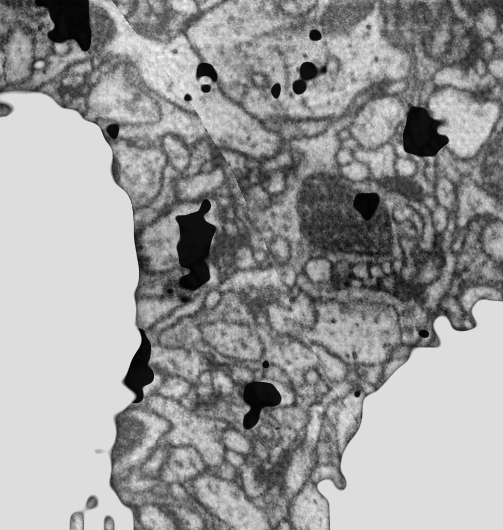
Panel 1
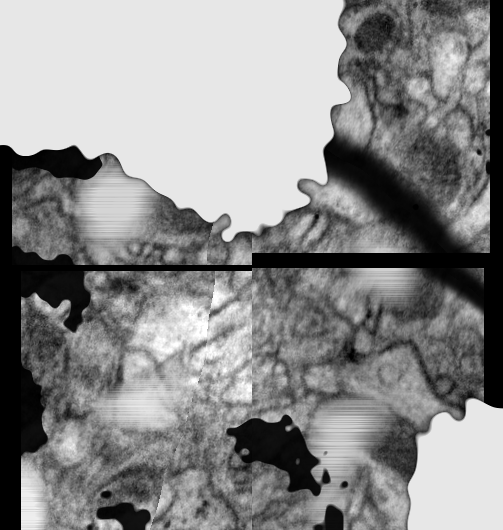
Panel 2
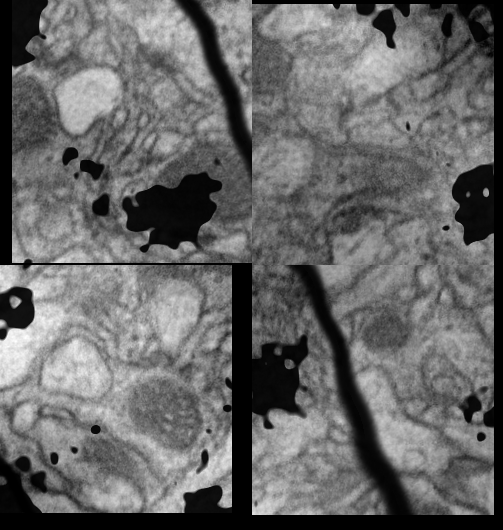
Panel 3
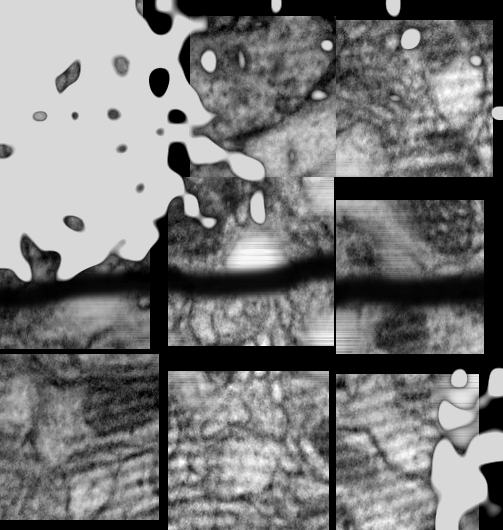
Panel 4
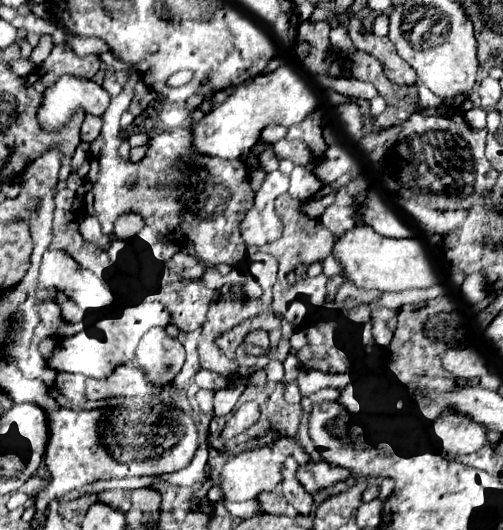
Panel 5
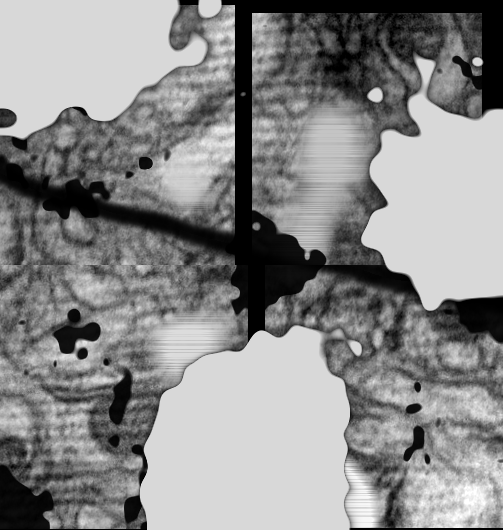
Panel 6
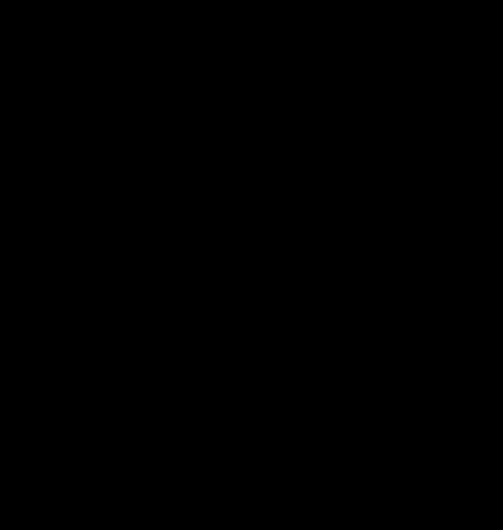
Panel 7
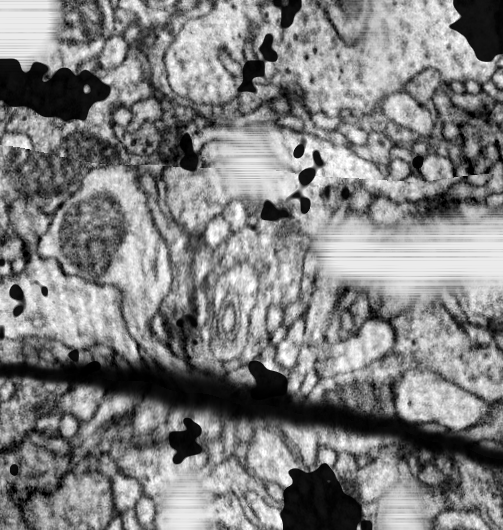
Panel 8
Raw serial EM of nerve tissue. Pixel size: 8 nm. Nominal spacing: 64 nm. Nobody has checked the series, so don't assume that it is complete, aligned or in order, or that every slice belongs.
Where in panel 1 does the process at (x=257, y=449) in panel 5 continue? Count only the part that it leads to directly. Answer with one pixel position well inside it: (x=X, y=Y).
(x=205, y=435)

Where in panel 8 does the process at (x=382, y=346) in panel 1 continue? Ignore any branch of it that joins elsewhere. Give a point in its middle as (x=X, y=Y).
(x=420, y=397)

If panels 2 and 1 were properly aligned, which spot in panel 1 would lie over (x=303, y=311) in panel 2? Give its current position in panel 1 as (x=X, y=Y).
(x=186, y=327)

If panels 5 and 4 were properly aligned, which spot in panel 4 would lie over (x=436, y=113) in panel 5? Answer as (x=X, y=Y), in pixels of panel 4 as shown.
(x=444, y=141)

